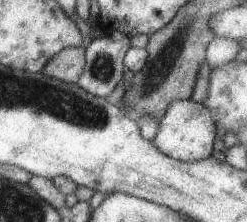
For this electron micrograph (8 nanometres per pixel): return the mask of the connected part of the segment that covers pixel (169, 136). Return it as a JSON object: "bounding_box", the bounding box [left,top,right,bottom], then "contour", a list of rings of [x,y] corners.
{"bounding_box":[151,99,216,162],"contour":[[[188,99],[175,101],[164,112],[164,115],[161,115],[156,135],[151,139],[151,142],[159,152],[169,158],[193,162],[210,156],[214,137],[216,137],[215,123],[212,121],[208,108]]]}

